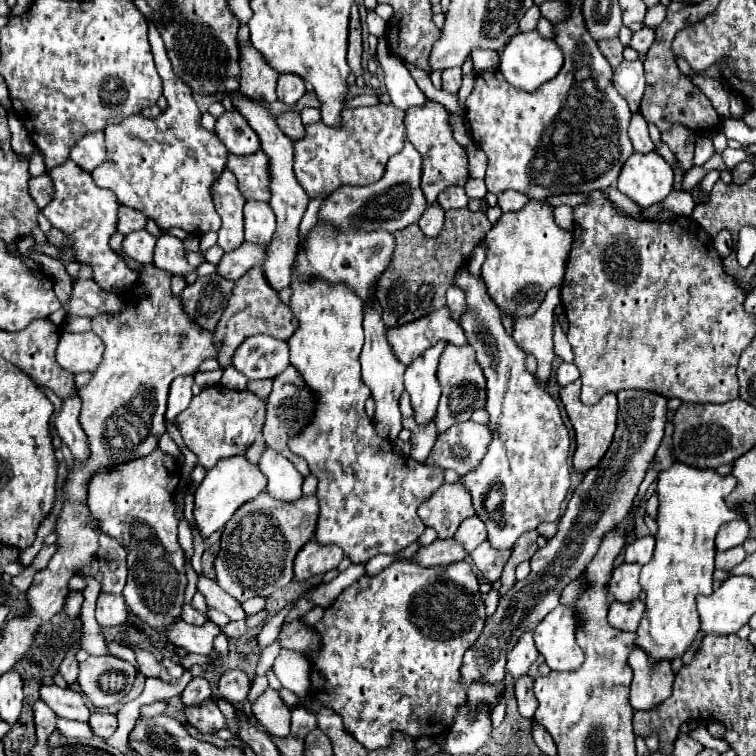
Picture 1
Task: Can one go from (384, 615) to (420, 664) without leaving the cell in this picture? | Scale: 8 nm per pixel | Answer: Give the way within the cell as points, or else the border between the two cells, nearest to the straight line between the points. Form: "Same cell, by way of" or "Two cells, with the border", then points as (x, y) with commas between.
Same cell, by way of (413, 633), (423, 658)

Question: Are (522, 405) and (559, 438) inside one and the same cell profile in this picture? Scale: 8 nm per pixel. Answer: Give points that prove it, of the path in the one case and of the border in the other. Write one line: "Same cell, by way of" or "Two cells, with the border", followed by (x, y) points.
Same cell, by way of (534, 429)

